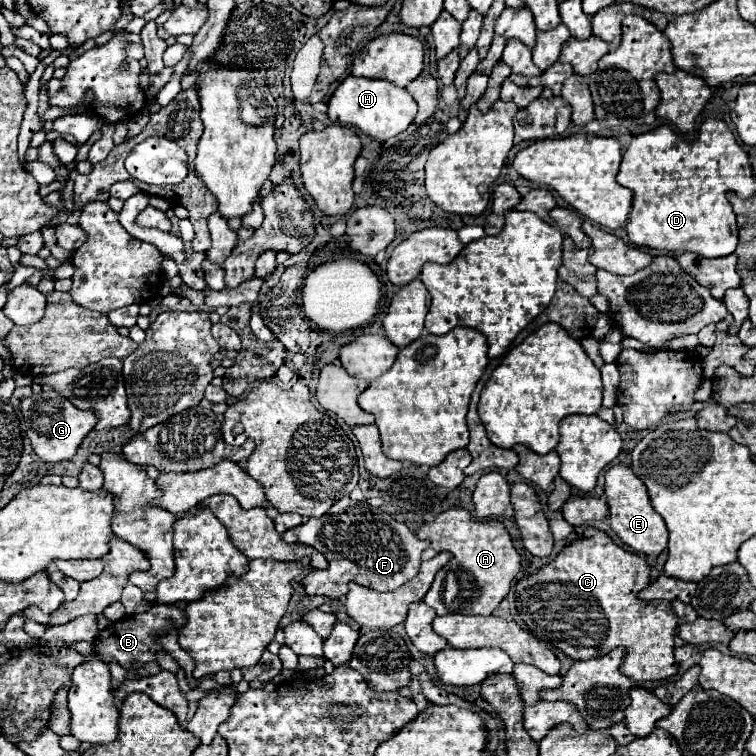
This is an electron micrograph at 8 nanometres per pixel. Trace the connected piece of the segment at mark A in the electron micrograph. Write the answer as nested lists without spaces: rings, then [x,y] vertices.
[[[453,507],[435,517],[433,523],[425,523],[417,537],[429,541],[435,553],[449,551],[453,559],[435,575],[431,589],[423,603],[433,607],[437,615],[463,613],[463,615],[491,615],[501,599],[509,593],[511,581],[519,573],[521,557],[515,551],[511,537],[499,521],[473,521],[469,511]]]

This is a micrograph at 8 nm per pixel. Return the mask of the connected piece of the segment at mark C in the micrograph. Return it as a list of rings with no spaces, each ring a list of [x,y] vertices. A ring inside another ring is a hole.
[[[587,527],[587,531],[565,545],[559,555],[539,569],[535,575],[529,575],[515,585],[515,603],[519,617],[527,629],[543,643],[563,651],[575,661],[585,661],[591,657],[601,657],[615,647],[625,647],[623,673],[635,681],[661,681],[677,673],[677,661],[673,659],[673,637],[675,627],[679,625],[677,615],[671,609],[671,603],[663,601],[641,601],[637,593],[649,583],[651,567],[639,553],[631,553],[603,531]]]

